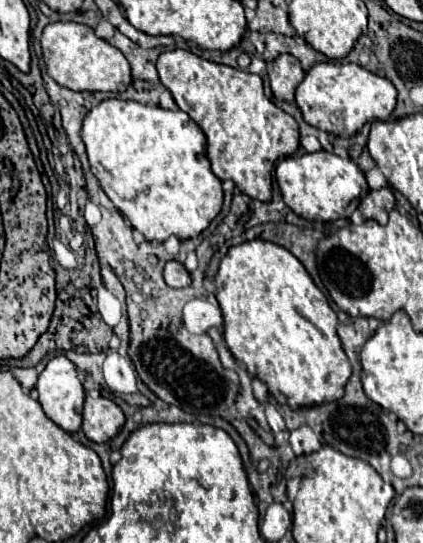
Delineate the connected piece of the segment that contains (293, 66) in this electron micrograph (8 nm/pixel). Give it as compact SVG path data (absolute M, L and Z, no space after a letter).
M283 53L279 55L273 63L271 63L271 71L269 71L269 79L271 79L271 89L275 99L279 101L287 101L293 103L295 99L295 89L297 85L303 81L305 73L301 69L301 63L297 57Z

